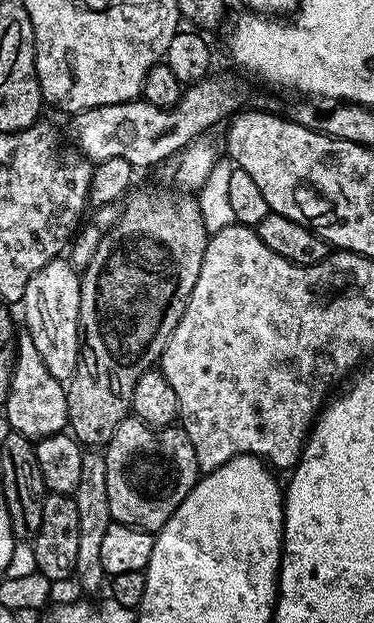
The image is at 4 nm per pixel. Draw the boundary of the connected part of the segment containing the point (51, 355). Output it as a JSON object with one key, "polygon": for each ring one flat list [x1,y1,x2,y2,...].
{"polygon":[[68,258,52,259,39,273,31,277,25,290,24,330,31,337,47,373,62,381,73,378,77,363,81,359,81,326,79,325,79,297,81,296,81,275,68,263]]}

